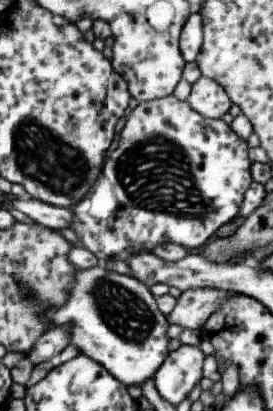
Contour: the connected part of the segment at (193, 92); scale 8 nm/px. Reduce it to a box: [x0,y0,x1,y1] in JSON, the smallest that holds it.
[186,75,230,119]

